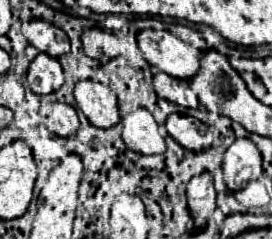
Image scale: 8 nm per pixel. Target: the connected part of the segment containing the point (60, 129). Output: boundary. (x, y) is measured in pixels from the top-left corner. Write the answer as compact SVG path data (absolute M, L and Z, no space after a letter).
M60 105L58 111L54 113L54 117L50 121L44 119L42 123L50 129L50 133L54 133L58 137L70 137L70 135L74 135L76 129L78 129L78 125L80 125L76 109L70 107L70 105Z

